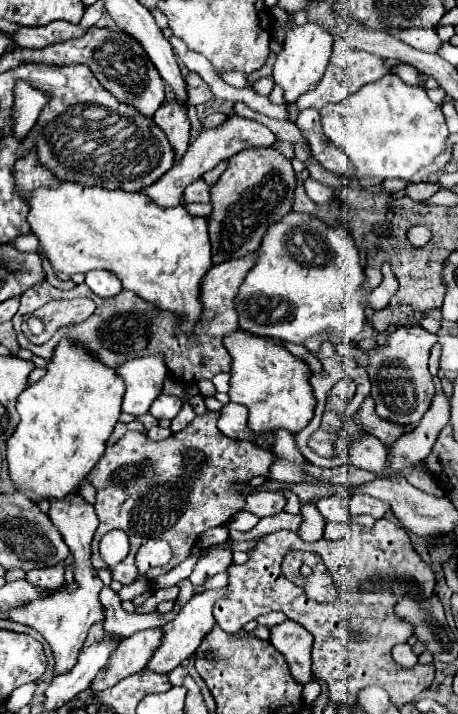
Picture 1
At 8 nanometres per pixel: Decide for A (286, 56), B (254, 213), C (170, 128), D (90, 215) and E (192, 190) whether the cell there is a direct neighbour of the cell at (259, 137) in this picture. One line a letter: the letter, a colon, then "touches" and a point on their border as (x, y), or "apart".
A: apart
B: touches (249, 148)
C: touches (183, 155)
D: touches (157, 203)
E: touches (189, 184)

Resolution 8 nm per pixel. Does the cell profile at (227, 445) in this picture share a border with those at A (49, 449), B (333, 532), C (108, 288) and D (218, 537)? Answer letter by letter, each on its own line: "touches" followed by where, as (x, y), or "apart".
A: touches (97, 463)
B: apart
C: apart
D: touches (211, 528)

